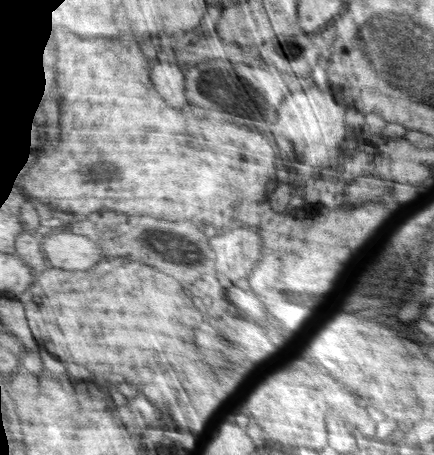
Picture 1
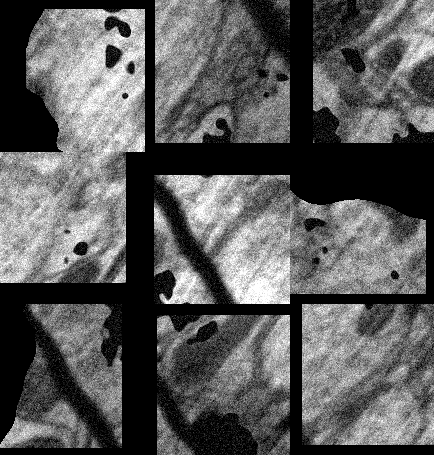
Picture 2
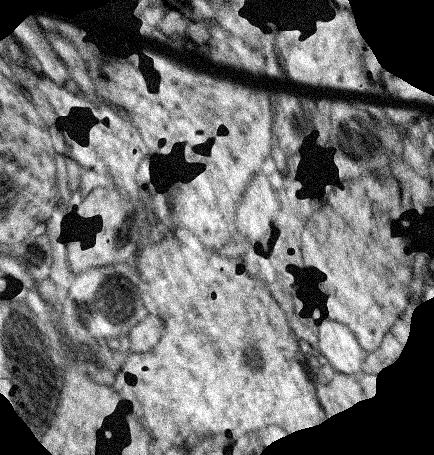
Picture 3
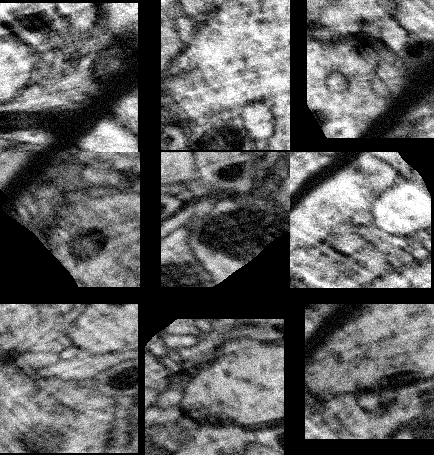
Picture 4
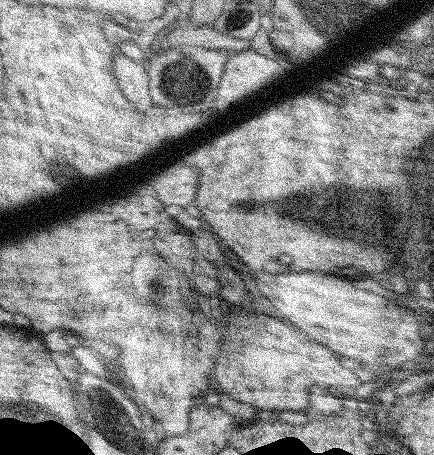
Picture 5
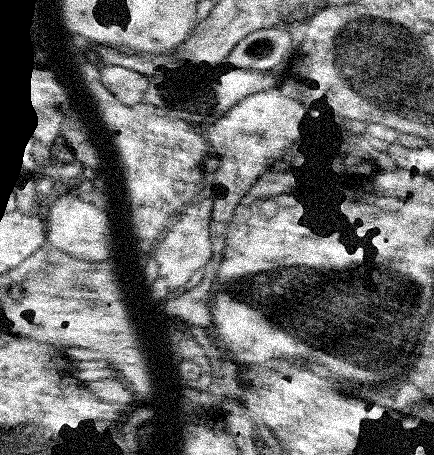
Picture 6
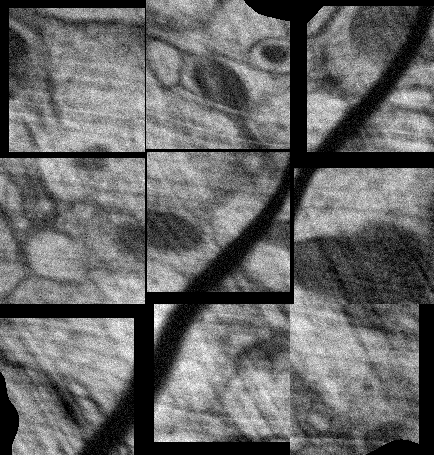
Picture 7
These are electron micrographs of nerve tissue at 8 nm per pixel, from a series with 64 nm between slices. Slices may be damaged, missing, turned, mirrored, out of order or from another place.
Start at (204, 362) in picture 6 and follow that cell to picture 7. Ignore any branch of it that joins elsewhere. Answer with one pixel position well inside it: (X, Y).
(173, 235)

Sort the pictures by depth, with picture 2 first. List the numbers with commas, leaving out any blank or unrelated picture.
2, 4, 3, 5, 1, 7, 6

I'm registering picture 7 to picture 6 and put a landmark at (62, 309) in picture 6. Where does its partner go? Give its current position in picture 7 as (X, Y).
(51, 338)

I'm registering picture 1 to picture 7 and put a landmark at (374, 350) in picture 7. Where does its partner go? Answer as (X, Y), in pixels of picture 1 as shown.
(413, 361)

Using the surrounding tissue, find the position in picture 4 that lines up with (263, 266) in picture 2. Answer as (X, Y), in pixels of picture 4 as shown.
(356, 344)

